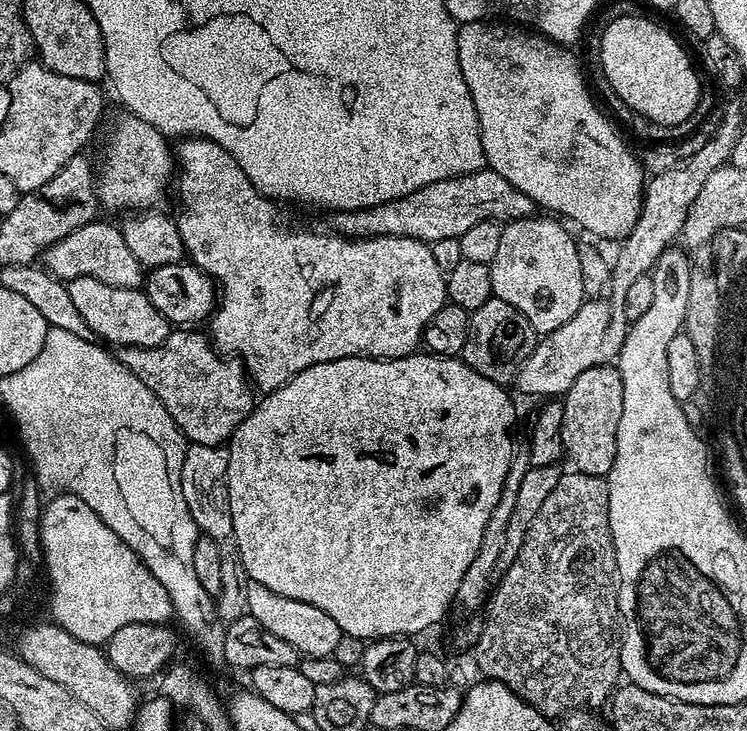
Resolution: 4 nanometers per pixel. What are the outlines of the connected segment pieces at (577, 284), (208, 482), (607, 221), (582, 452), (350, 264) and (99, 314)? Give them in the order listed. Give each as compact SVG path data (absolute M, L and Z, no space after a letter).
M533 214L524 220L514 220L503 225L502 242L498 246L498 254L494 254L492 263L492 295L502 302L510 302L514 310L518 310L530 322L530 326L538 334L558 330L565 322L570 322L574 314L584 305L582 267L579 266L577 237L572 237L560 224L559 219L548 214Z
M189 443L184 449L184 461L182 462L182 498L186 498L186 506L194 518L197 529L203 535L210 537L214 542L223 546L222 554L222 590L215 597L216 610L221 620L231 622L245 615L248 611L246 606L246 586L249 578L244 572L240 561L240 555L236 552L235 543L232 540L232 519L230 518L230 498L228 497L228 449L224 446L202 446L201 444Z
M503 23L466 24L456 34L458 62L478 114L487 167L518 186L541 209L560 218L569 216L574 223L581 224L589 237L623 241L640 217L646 187L641 161L632 157L627 142L616 133L617 125L612 125L592 101L580 64L567 47L555 44L547 36L515 27L503 28L500 24Z
M603 364L586 370L586 374L578 374L574 386L564 393L562 403L562 442L564 456L572 459L571 467L582 474L607 477L614 466L614 454L618 450L618 422L622 418L622 378L615 366Z
M189 136L181 139L175 145L174 160L178 165L178 184L180 180L182 196L180 216L175 217L180 231L180 240L184 243L187 259L197 264L206 275L218 281L218 303L216 311L210 317L210 325L212 324L210 339L221 353L231 354L239 359L251 383L259 391L261 388L261 393L267 394L275 388L281 388L283 384L290 382L290 378L294 378L294 374L318 362L334 362L338 358L354 358L355 356L369 356L372 360L397 360L403 356L413 355L421 347L424 327L448 300L446 274L438 266L438 262L434 262L434 254L425 241L415 240L409 236L370 236L366 240L353 240L347 236L333 234L331 231L328 231L329 233L304 230L295 232L294 229L280 224L279 218L276 217L277 201L259 192L242 170L242 166L238 166L236 159L226 150L222 150L218 142L205 140L203 136Z
M85 276L67 281L66 285L74 306L82 314L93 337L121 348L153 348L168 337L168 320L154 310L150 298L140 288L106 286L106 282L98 282L98 278Z

